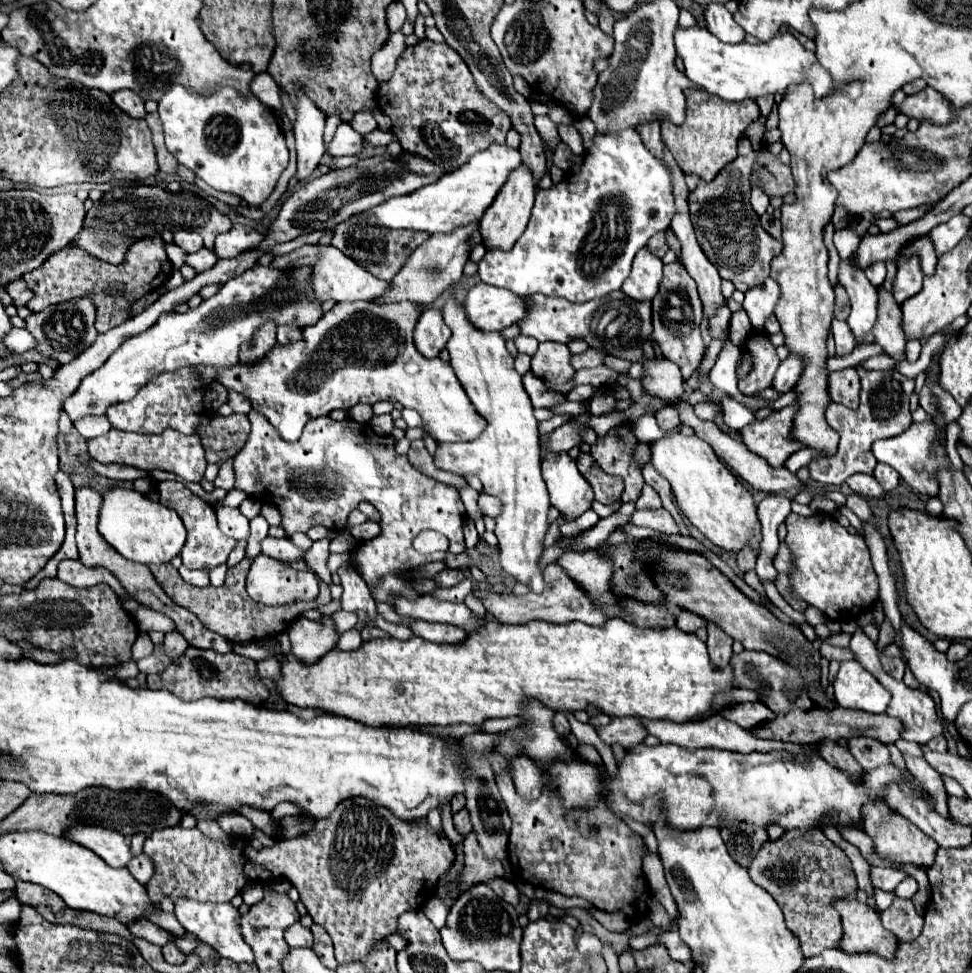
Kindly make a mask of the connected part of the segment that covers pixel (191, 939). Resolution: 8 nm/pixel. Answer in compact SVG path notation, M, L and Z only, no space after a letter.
M186 932L181 938L176 938L175 943L182 953L188 955L194 952L200 940L194 934Z

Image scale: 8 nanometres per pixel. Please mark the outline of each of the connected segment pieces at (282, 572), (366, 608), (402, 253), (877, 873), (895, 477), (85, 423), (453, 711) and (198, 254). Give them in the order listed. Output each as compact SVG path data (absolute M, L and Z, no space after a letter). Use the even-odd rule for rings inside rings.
M255 557L247 575L247 591L263 605L289 605L293 601L313 601L319 595L313 571L295 571L271 557Z
M341 565L337 569L337 575L339 575L341 585L345 589L343 591L343 597L341 597L343 609L357 613L359 619L365 619L365 617L371 617L373 619L377 615L373 595L369 591L367 583L361 579L361 575L355 571L355 567Z
M363 211L359 215L351 215L351 219L345 219L337 227L333 227L331 245L335 245L339 251L343 251L347 257L351 257L377 279L389 281L391 275L395 275L403 267L411 251L415 251L417 247L415 237L417 237L415 231L393 231L389 227L383 227L371 211Z
M871 866L870 869L872 886L886 892L893 892L905 877L908 877L905 872L893 867Z
M877 463L875 471L873 471L873 477L879 481L879 485L885 491L893 491L899 485L899 473L887 463Z
M99 417L99 419L81 419L79 423L73 423L75 429L85 437L85 439L93 439L99 435L105 435L111 429L111 423L107 417Z
M615 617L609 623L605 623L603 627L597 625L587 625L587 623L563 623L563 625L551 625L545 621L531 621L525 625L503 625L497 621L487 621L481 629L469 633L463 643L431 643L425 641L421 637L411 637L407 641L399 641L393 637L387 639L371 639L371 641L363 641L359 649L355 651L341 651L339 647L331 649L331 653L323 655L323 659L315 661L315 663L301 663L295 655L285 655L281 661L281 677L275 681L275 689L281 693L283 701L287 705L295 705L295 707L311 707L311 709L323 709L335 715L343 715L349 719L355 719L363 725L373 725L373 727L385 727L385 725L457 725L457 723L483 723L485 719L493 719L493 717L513 717L513 715L523 715L525 713L525 705L531 699L537 699L541 705L549 707L551 711L585 711L587 707L595 707L597 711L609 715L609 717L645 717L645 719L671 719L677 723L685 723L695 719L697 715L703 715L711 709L711 701L713 695L717 691L729 691L731 687L731 667L725 667L721 671L713 671L711 663L709 663L709 655L707 655L707 647L701 639L697 639L697 635L693 633L683 633L677 627L669 627L669 629L639 629L635 625L625 623L623 619ZM395 683L403 685L403 693L395 691Z
M203 247L203 249L195 251L195 253L185 255L185 263L191 265L195 269L195 273L203 273L203 271L211 269L217 263L217 255L213 251L209 251L209 249Z

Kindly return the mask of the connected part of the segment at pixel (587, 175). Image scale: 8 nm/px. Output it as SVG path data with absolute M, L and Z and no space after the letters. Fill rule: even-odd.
M625 129L617 135L601 135L597 133L595 137L595 143L591 147L591 151L587 151L585 155L585 161L583 161L583 167L581 167L581 173L565 177L561 183L553 185L551 189L539 189L537 191L537 197L535 197L535 207L531 211L531 219L529 219L529 225L525 229L525 233L517 239L517 243L513 245L513 249L509 253L503 253L503 251L487 251L485 257L481 259L479 263L479 277L483 283L489 283L489 285L495 285L495 287L503 287L503 289L509 289L517 295L533 295L533 293L541 293L541 295L551 295L551 297L563 297L571 303L585 303L585 301L591 301L591 299L597 299L597 297L603 297L615 289L621 289L623 281L627 279L629 271L631 271L631 261L635 257L635 253L647 245L647 239L651 235L655 235L657 231L665 231L671 223L671 217L675 213L675 205L673 205L673 195L671 195L671 171L665 163L661 163L659 159L655 159L641 143L639 139L639 133L635 129ZM537 199L543 199L545 205L539 205Z

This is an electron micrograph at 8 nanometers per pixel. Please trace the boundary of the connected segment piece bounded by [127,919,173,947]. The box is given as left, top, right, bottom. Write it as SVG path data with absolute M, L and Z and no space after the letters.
M147 919L134 921L128 926L129 931L136 937L145 939L153 944L163 947L166 943L173 940L172 935L161 929L156 924Z

